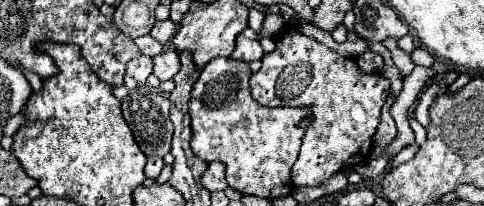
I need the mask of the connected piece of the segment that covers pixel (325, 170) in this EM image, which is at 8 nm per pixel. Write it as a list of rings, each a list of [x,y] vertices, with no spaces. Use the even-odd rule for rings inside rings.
[[[287,29],[275,45],[275,51],[261,59],[263,67],[251,75],[251,93],[261,105],[313,105],[315,117],[303,137],[291,177],[295,185],[321,185],[335,171],[361,163],[371,151],[391,85],[381,73],[363,73],[353,57],[337,55],[299,29]]]

